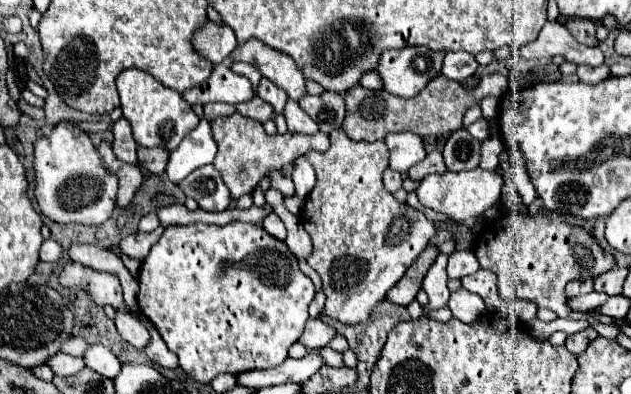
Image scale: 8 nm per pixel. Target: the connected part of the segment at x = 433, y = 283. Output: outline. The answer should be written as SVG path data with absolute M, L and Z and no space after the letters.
M439 255L435 265L427 271L425 279L423 279L423 291L429 295L429 305L425 307L425 316L429 314L431 309L440 309L449 301L449 287L447 287L447 273L445 273L445 265L447 265L447 255Z

